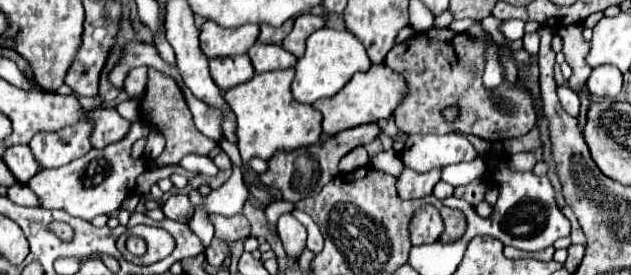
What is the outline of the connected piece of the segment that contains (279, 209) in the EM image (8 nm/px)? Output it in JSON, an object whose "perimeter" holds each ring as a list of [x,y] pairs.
{"perimeter":[[[282,201],[282,203],[272,203],[272,205],[268,205],[268,207],[264,209],[264,215],[266,215],[266,221],[268,221],[268,229],[270,229],[272,233],[276,233],[276,221],[278,221],[278,217],[280,217],[282,213],[290,211],[290,209],[292,209],[292,205],[286,203],[286,201]]]}

